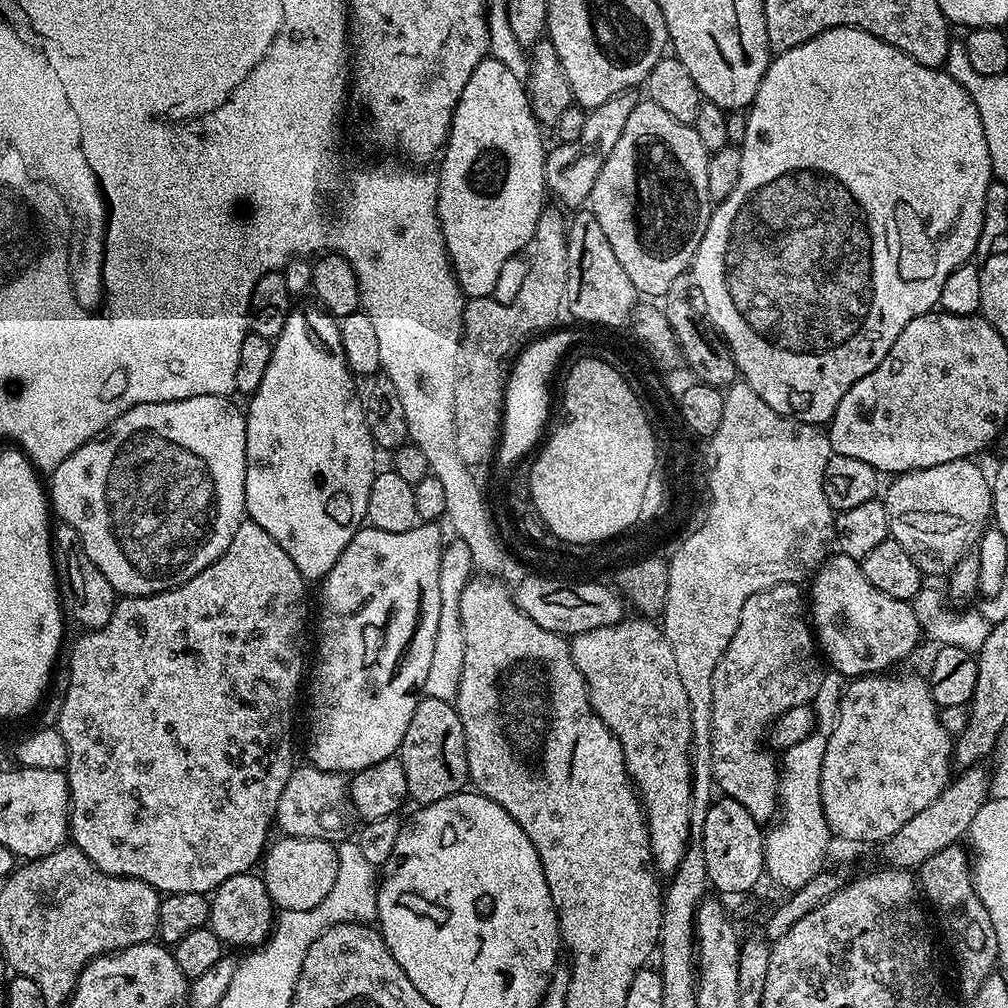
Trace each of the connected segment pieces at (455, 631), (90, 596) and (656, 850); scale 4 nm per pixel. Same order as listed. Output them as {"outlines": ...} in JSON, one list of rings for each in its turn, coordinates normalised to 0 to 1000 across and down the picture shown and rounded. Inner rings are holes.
{"outlines":[[[[455,534],[445,535],[438,546],[438,558],[435,562],[435,590],[438,593],[438,605],[435,605],[435,629],[431,629],[431,649],[427,653],[427,665],[423,668],[421,690],[448,696],[454,688],[462,653],[462,633],[458,625],[456,598],[458,585],[462,585],[469,571],[466,542],[462,542],[462,538]]],[[[60,518],[51,525],[52,562],[56,564],[56,581],[62,607],[68,616],[80,619],[80,624],[90,625],[105,621],[115,604],[117,588],[109,581],[105,569],[89,558],[89,550],[81,542],[81,534],[73,522]]],[[[620,613],[614,619],[597,621],[589,625],[574,627],[572,631],[566,632],[565,642],[567,644],[567,656],[577,669],[577,673],[583,682],[583,695],[593,708],[593,712],[603,723],[610,728],[619,745],[619,759],[623,765],[623,773],[627,775],[636,795],[638,805],[641,807],[643,819],[643,839],[647,843],[647,852],[652,866],[667,867],[671,860],[677,855],[685,836],[685,804],[687,803],[687,717],[685,716],[685,696],[681,692],[681,684],[677,681],[677,672],[673,669],[673,661],[669,658],[669,645],[665,645],[665,637],[660,633],[658,626],[651,623],[646,614],[643,613]]]]}

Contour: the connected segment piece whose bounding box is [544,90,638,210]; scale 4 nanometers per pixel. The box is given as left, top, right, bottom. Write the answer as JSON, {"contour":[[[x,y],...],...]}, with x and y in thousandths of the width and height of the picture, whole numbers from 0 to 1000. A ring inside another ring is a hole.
{"contour":[[[630,90],[615,91],[609,97],[597,101],[597,105],[586,108],[583,111],[581,121],[577,125],[577,133],[569,137],[564,143],[553,142],[552,148],[543,152],[540,161],[540,182],[543,189],[561,207],[574,207],[584,201],[587,193],[587,186],[605,153],[609,149],[609,141],[617,137],[617,129],[621,129],[621,121],[625,113],[629,113],[629,105],[633,102]]]}

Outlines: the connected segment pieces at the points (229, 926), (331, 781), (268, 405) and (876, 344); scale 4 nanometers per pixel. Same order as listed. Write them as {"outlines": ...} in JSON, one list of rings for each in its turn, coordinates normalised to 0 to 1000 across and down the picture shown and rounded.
{"outlines":[[[[245,864],[235,869],[224,871],[224,875],[217,877],[214,880],[214,884],[209,886],[206,917],[210,926],[223,938],[230,939],[231,937],[234,940],[250,942],[255,938],[261,938],[266,930],[270,928],[272,898],[261,872],[257,868],[250,868],[249,864]]],[[[301,761],[291,765],[280,784],[280,792],[276,792],[273,820],[278,820],[282,829],[336,834],[337,824],[341,821],[341,809],[347,806],[346,775],[336,766]]],[[[320,308],[294,309],[287,309],[270,342],[264,371],[258,373],[258,382],[249,390],[250,398],[244,404],[242,503],[245,515],[260,522],[288,550],[288,558],[296,562],[303,576],[317,577],[362,519],[367,482],[374,470],[375,445],[363,423],[354,378],[341,354],[334,314]]],[[[824,28],[808,38],[804,38],[796,46],[788,46],[784,50],[773,53],[763,63],[760,73],[752,85],[750,98],[746,100],[740,111],[742,124],[740,125],[739,141],[733,144],[734,156],[736,157],[736,169],[732,173],[732,185],[724,188],[724,192],[716,201],[709,203],[706,208],[706,215],[702,218],[700,232],[690,249],[690,255],[687,258],[685,273],[688,279],[689,289],[698,297],[697,309],[700,311],[700,317],[703,322],[716,334],[726,353],[730,356],[730,363],[733,372],[740,380],[758,396],[761,401],[774,413],[785,413],[787,417],[794,417],[798,421],[809,421],[817,423],[824,418],[825,412],[829,410],[831,399],[835,399],[837,392],[859,371],[863,371],[883,351],[883,343],[891,339],[891,331],[907,319],[907,315],[919,313],[926,309],[933,301],[935,284],[938,276],[950,264],[961,261],[968,254],[968,245],[974,232],[974,220],[976,219],[976,205],[978,204],[978,192],[980,186],[986,181],[984,174],[984,162],[982,161],[982,149],[978,145],[978,129],[974,129],[974,117],[970,113],[970,105],[962,97],[962,93],[949,81],[939,69],[933,67],[920,67],[915,65],[907,58],[900,56],[895,50],[867,38],[862,32],[856,32],[854,28]]]]}

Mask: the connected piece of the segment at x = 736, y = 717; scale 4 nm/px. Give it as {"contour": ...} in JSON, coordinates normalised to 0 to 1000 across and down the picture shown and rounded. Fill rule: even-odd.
{"contour":[[[773,579],[767,583],[756,585],[752,589],[748,589],[744,593],[740,593],[740,601],[736,601],[736,613],[732,617],[732,625],[728,629],[728,633],[724,633],[724,641],[720,641],[720,645],[716,649],[716,653],[712,657],[712,661],[708,665],[708,696],[706,697],[706,772],[712,779],[719,791],[724,794],[730,794],[736,800],[740,800],[740,808],[744,808],[744,812],[748,812],[751,817],[758,819],[763,816],[771,809],[774,801],[774,767],[772,754],[765,750],[767,747],[761,741],[754,742],[754,737],[759,737],[760,727],[769,718],[770,714],[780,704],[784,704],[788,700],[796,700],[797,698],[805,699],[809,695],[812,688],[812,681],[815,670],[814,652],[812,650],[812,639],[808,634],[807,624],[804,622],[803,616],[800,614],[800,595],[794,592],[794,579]]]}

